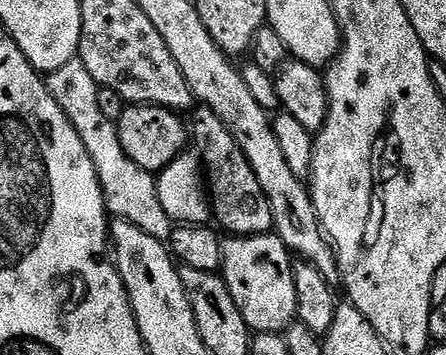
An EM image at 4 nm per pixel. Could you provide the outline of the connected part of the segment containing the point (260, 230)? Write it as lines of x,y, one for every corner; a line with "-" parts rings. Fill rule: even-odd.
196,106
190,115
194,142
195,139
199,143
205,142
207,138
212,139
212,143
207,147
208,153
211,154
211,164
209,162
206,164
205,182
209,188
214,222
216,224
219,222
218,226
224,232
231,231
227,233
235,237
268,234
273,227
269,201
265,193
261,193
261,185
257,182
257,176
253,174
245,153
241,153
238,145
231,140
231,134
223,128
222,121
207,107

